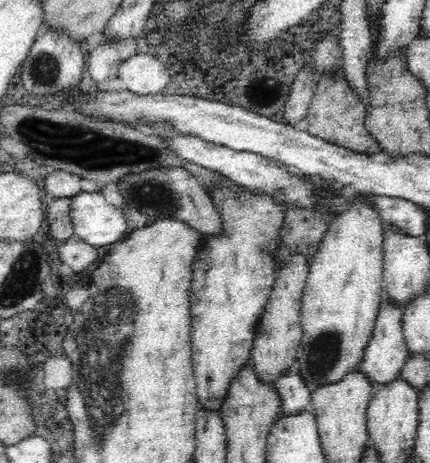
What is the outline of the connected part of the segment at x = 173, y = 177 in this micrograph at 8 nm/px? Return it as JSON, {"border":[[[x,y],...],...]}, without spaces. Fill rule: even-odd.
{"border":[[[165,165],[126,172],[112,184],[131,208],[148,216],[152,222],[166,219],[181,221],[198,234],[206,236],[220,231],[220,216],[212,204],[212,198],[199,179],[183,165]]]}

